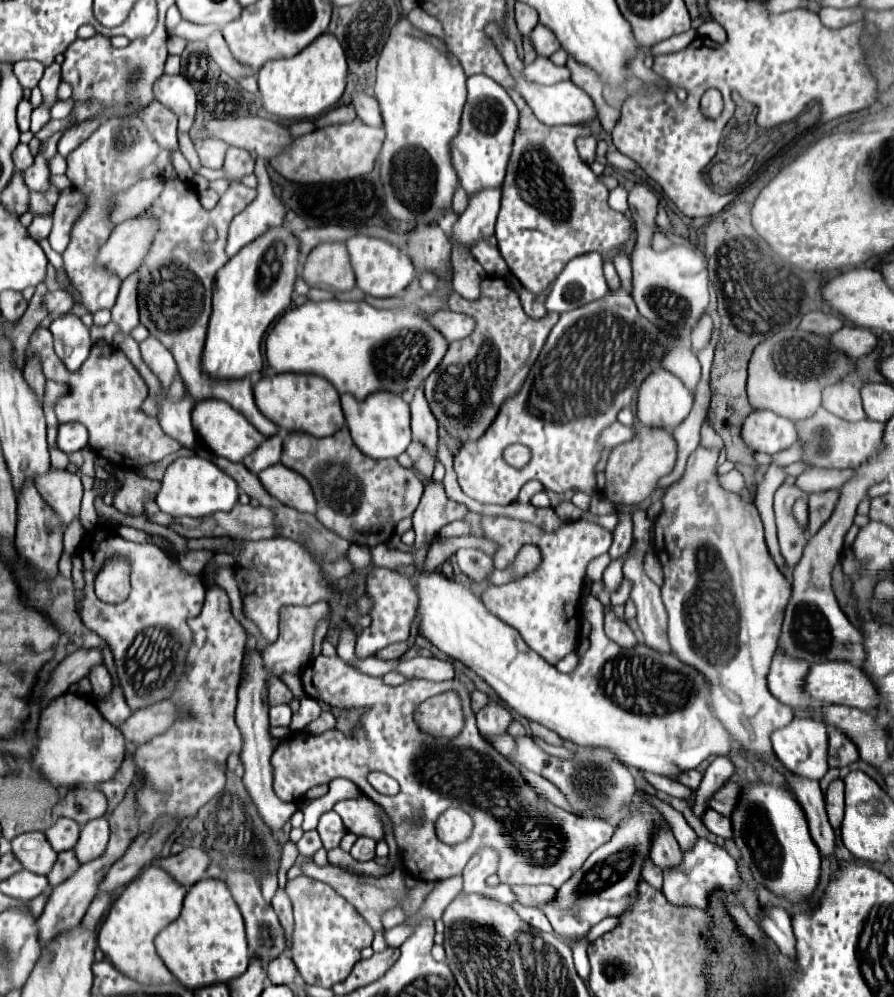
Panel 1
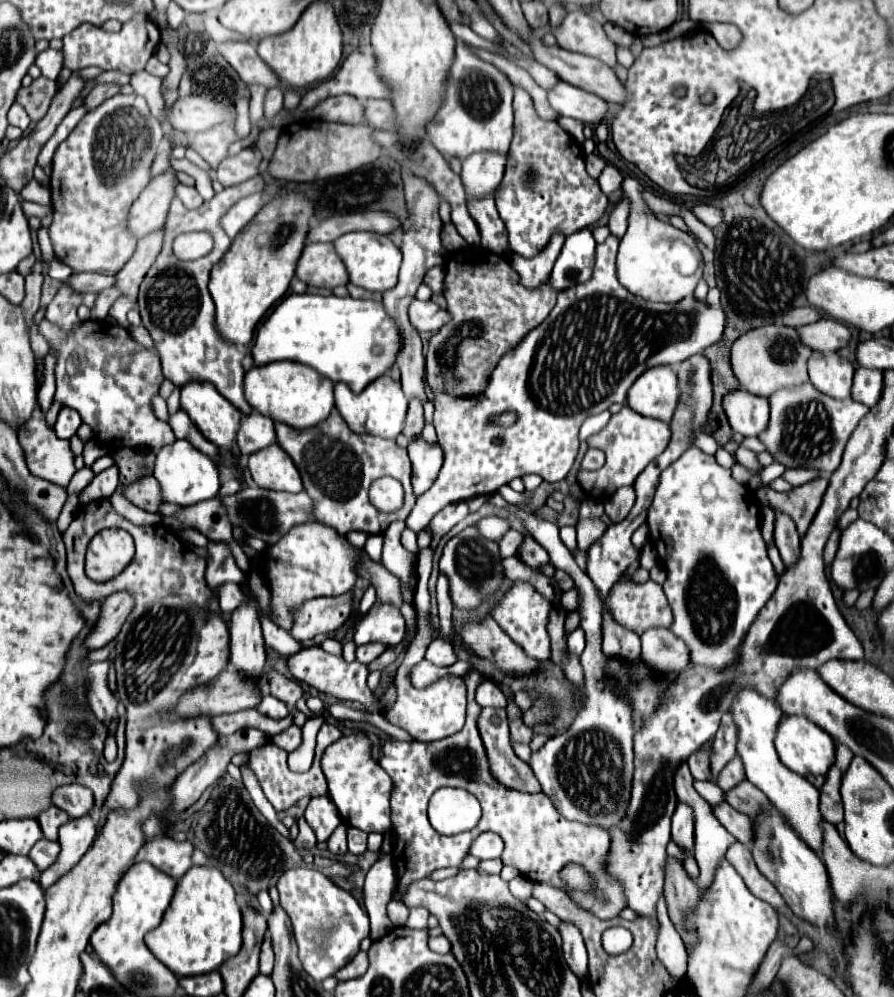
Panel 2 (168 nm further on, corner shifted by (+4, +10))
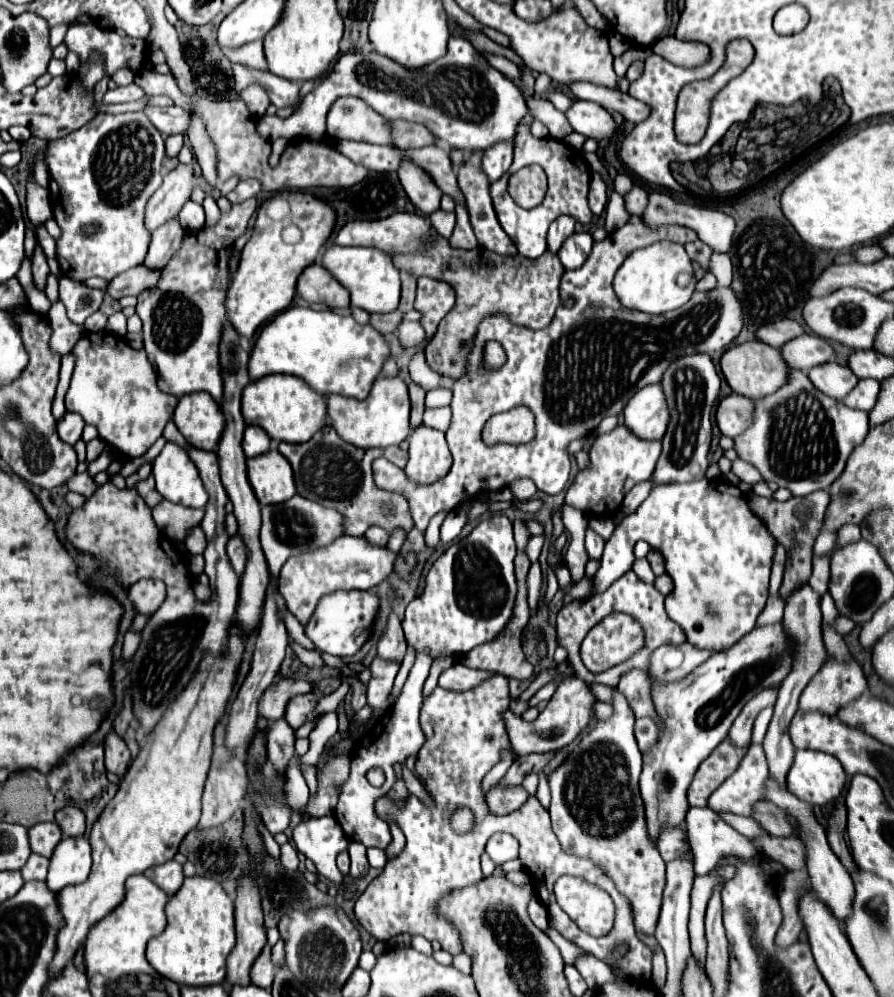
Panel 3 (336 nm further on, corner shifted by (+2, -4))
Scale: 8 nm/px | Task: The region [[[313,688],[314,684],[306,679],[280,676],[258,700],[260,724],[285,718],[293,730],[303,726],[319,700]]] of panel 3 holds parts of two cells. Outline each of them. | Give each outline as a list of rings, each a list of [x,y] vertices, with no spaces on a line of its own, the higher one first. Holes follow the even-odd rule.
[[[280,676],[277,681],[266,688],[258,700],[257,712],[260,724],[282,719],[286,705],[293,699],[293,696],[306,694],[313,688],[314,684],[306,679]]]
[[[313,691],[303,695],[293,696],[293,699],[286,705],[286,711],[283,716],[293,730],[297,730],[306,723],[307,715],[317,706],[319,698]]]

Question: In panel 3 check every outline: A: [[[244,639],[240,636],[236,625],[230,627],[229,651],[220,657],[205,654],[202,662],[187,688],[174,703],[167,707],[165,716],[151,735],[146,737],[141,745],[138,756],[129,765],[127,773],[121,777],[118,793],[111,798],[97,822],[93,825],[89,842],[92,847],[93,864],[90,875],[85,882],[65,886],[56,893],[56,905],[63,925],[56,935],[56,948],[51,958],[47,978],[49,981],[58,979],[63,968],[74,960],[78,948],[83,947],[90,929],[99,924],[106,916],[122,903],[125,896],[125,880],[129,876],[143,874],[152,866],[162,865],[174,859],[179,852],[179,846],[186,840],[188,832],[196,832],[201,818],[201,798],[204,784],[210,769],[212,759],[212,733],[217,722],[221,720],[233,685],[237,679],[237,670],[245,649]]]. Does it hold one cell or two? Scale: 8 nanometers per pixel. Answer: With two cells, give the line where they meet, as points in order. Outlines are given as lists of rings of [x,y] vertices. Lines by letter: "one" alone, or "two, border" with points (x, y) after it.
A: one

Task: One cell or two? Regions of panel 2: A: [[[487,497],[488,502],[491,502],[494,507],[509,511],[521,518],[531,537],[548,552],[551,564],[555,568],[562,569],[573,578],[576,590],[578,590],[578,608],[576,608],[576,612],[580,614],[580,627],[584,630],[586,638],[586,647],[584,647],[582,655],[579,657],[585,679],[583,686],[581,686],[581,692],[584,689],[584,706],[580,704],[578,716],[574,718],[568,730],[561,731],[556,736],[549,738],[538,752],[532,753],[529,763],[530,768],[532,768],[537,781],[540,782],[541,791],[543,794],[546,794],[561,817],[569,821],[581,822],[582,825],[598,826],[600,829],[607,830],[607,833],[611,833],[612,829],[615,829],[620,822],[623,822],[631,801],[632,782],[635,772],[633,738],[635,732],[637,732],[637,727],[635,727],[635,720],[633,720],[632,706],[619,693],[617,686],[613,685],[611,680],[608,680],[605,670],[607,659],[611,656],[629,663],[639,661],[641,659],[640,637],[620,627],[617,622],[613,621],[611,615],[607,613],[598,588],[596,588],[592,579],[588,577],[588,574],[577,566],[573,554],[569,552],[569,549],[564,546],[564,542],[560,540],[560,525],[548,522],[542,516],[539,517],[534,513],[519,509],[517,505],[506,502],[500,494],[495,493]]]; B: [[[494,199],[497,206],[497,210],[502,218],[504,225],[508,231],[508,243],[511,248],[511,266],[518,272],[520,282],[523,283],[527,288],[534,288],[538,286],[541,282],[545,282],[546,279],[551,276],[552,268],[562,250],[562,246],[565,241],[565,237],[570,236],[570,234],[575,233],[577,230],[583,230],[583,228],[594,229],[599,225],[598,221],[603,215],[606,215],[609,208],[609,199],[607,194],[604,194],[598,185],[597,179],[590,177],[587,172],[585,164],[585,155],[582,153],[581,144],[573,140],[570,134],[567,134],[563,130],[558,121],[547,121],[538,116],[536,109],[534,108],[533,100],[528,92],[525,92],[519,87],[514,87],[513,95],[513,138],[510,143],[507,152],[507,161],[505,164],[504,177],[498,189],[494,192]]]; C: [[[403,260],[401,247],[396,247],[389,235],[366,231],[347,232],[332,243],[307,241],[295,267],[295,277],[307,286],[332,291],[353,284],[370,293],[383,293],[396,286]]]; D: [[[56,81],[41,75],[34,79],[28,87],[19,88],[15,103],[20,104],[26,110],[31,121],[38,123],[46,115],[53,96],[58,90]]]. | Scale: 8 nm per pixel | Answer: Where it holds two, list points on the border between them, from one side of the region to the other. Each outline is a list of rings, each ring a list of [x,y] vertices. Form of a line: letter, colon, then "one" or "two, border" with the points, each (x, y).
A: two, border (603, 606), (601, 614), (601, 650), (608, 657)
B: two, border (565, 236), (559, 230), (556, 230), (543, 248), (530, 257), (515, 252), (511, 254)
C: two, border (332, 243), (335, 253), (345, 267), (349, 282)
D: one

